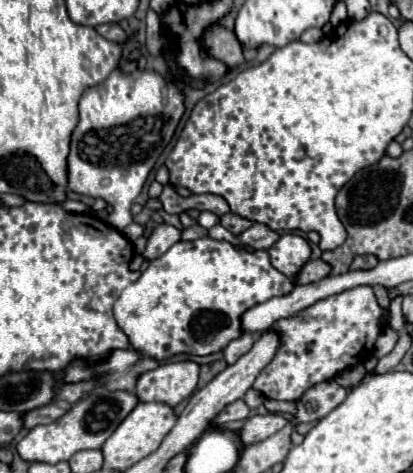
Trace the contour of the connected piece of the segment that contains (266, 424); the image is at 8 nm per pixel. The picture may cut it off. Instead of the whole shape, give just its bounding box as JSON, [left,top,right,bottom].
[238,414,286,446]

